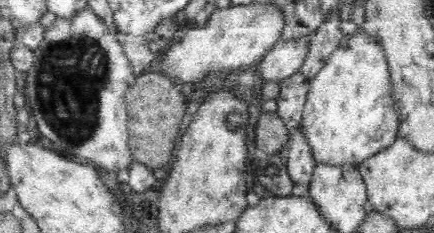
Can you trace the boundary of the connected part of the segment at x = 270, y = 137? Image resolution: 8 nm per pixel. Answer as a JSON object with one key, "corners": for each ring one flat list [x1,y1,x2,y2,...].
{"corners":[[263,112,255,126,255,146,268,155,281,151,290,140,287,125,278,112]]}

